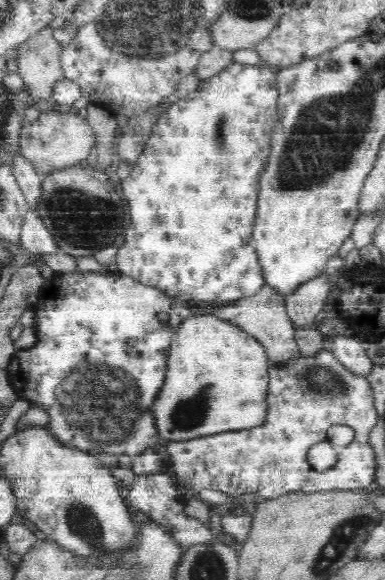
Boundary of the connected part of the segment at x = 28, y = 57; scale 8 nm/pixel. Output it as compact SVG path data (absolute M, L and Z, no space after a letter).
M47 24L42 30L31 34L17 46L18 72L25 85L29 87L30 95L36 99L38 98L42 103L51 101L55 85L66 79L65 71L63 71L60 62L61 52L65 45L55 38L53 31L55 29Z

